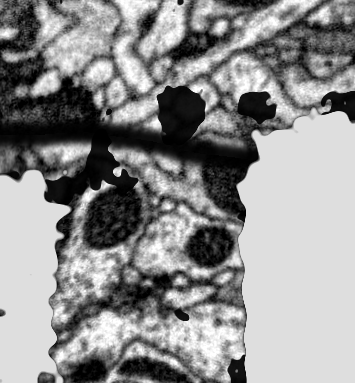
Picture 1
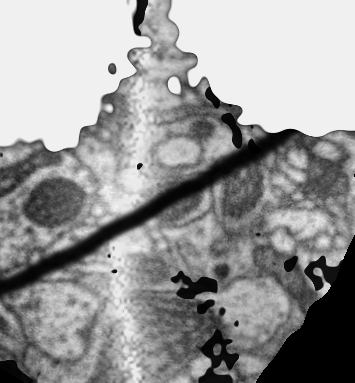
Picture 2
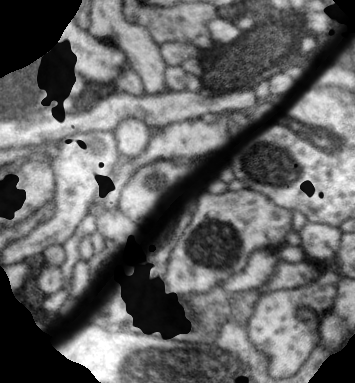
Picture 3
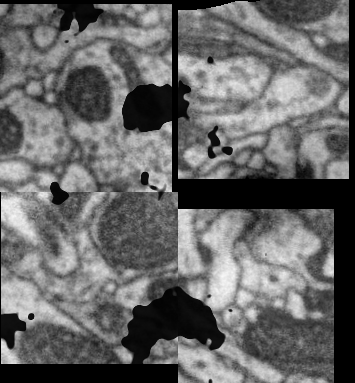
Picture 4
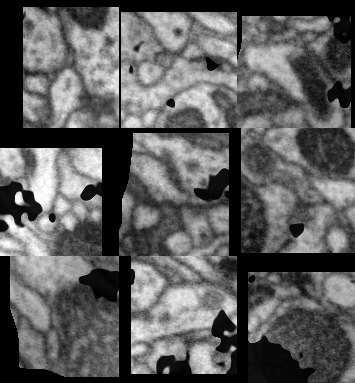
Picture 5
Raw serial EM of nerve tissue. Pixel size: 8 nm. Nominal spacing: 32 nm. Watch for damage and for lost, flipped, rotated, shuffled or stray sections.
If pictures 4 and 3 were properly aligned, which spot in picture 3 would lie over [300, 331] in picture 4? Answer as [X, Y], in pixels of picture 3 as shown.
[240, 49]

